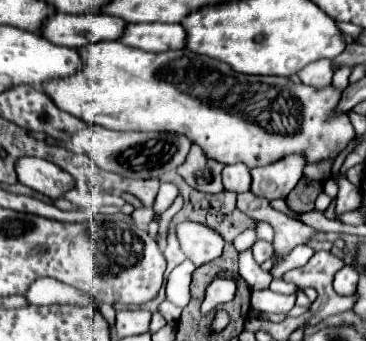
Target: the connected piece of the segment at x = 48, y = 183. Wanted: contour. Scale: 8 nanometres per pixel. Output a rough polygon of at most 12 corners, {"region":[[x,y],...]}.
{"region":[[20,157],[16,177],[50,199],[74,187],[70,173],[40,157]]}

